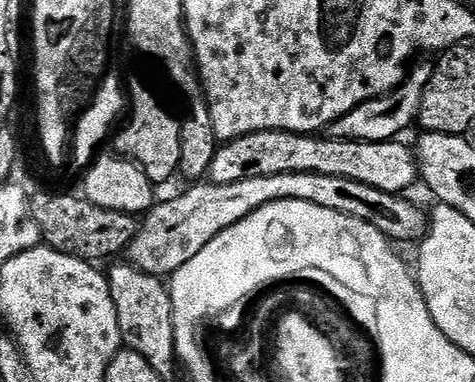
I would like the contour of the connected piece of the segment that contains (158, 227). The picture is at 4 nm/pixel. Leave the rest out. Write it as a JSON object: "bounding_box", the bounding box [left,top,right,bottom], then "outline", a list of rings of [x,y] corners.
{"bounding_box":[127,174,429,278],"outline":[[[266,174],[262,178],[242,178],[242,182],[196,182],[173,200],[161,199],[150,211],[143,213],[136,234],[128,243],[127,259],[135,268],[161,278],[171,277],[194,254],[199,254],[222,230],[230,230],[234,222],[240,222],[270,202],[297,200],[314,202],[314,206],[326,206],[326,210],[338,210],[350,214],[350,218],[362,218],[370,222],[389,241],[419,241],[428,230],[429,217],[416,204],[404,200],[403,195],[386,190],[374,190],[366,182],[354,182],[354,178],[334,178],[331,174]]]}

